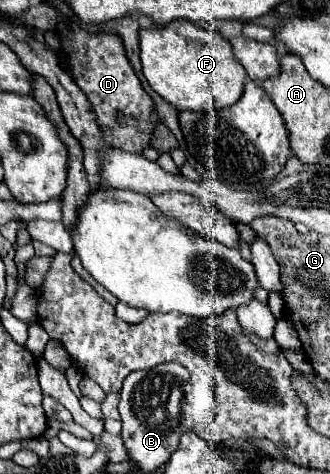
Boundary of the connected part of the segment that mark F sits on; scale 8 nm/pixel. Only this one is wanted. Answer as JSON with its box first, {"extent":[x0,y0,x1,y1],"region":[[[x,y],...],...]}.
{"extent":[140,19,246,111],"region":[[[176,19],[168,27],[140,29],[142,73],[150,87],[178,111],[206,111],[234,105],[244,93],[246,71],[234,57],[232,45],[214,29]]]}

